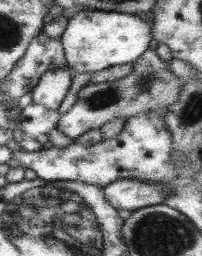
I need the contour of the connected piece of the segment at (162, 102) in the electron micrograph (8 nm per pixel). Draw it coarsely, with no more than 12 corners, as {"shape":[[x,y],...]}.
{"shape":[[154,50],[120,79],[82,86],[56,129],[72,140],[158,112],[184,81]]}

